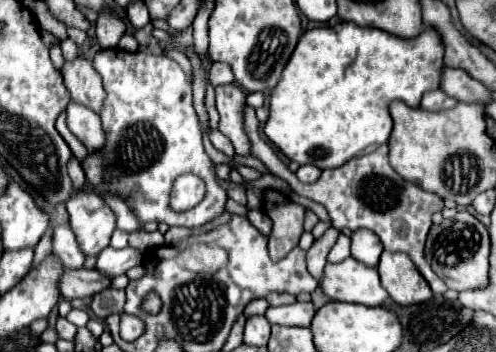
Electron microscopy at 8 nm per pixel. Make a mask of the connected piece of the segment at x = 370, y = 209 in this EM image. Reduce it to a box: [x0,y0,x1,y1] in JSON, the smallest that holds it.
[245,107,447,293]

